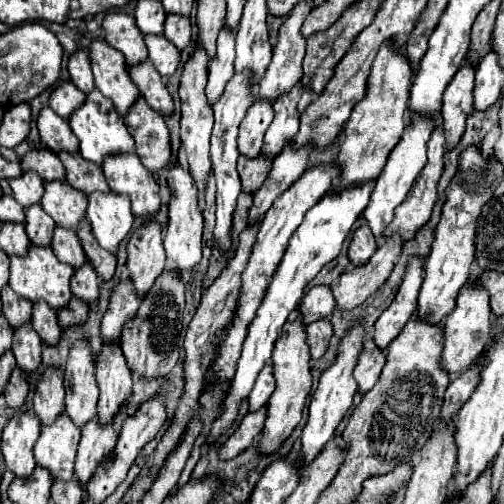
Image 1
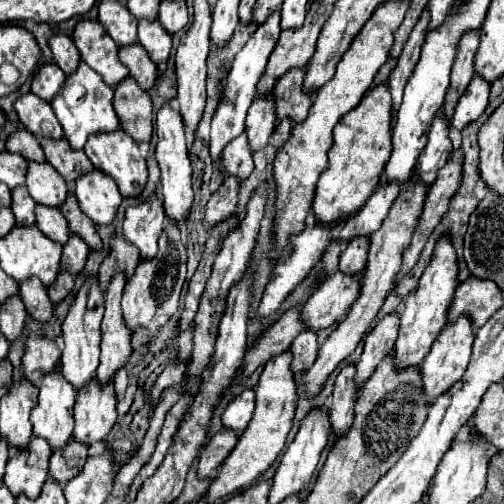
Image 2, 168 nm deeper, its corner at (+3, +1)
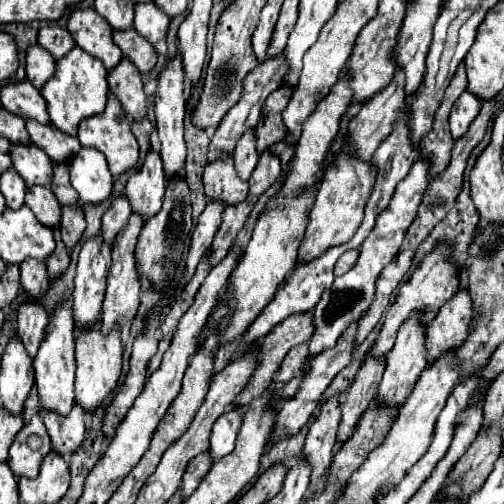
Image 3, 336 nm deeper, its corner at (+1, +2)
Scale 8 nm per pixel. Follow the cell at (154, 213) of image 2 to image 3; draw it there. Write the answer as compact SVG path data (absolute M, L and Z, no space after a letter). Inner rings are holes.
M148 149L144 165L130 175L124 187L124 195L128 197L134 213L140 213L142 219L150 219L152 215L156 215L156 211L160 211L164 191L166 175L162 169L160 153Z

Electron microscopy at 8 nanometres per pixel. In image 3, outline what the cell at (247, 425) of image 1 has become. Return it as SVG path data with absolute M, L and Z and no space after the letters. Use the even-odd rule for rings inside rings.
M200 453L196 459L192 459L188 463L188 469L182 477L182 501L186 501L196 491L196 487L200 485L204 475L208 473L210 465L212 465L212 459L208 453Z

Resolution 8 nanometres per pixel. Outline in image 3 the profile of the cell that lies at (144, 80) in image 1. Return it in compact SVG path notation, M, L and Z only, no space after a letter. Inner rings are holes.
M136 29L128 31L114 31L114 43L122 49L122 53L140 69L140 73L148 73L156 65L156 51L154 47L138 35Z

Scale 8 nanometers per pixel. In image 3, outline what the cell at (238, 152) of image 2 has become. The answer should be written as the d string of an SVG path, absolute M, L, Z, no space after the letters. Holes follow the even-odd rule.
M232 157L208 163L204 169L204 195L226 205L238 205L248 195L248 183L238 179Z

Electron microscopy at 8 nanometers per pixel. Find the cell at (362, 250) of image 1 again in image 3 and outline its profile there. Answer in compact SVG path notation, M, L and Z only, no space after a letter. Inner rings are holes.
M350 249L350 251L346 251L346 253L338 259L336 269L334 269L334 275L344 275L346 271L350 271L350 269L354 267L356 259L358 259L358 249Z

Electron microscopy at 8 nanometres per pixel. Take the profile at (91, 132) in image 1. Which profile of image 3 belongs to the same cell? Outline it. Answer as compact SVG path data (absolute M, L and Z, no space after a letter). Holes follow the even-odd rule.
M74 47L74 51L68 51L68 55L56 59L56 71L44 83L44 89L40 89L40 93L46 99L50 123L68 135L76 135L78 123L82 119L98 115L106 107L106 95L108 95L106 67L100 63L100 59L88 55L80 47Z

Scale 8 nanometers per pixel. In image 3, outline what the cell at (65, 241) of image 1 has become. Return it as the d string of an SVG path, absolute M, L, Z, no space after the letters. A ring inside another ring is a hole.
M28 187L26 205L34 211L42 225L54 227L60 223L60 203L56 203L56 195L52 195L50 187Z

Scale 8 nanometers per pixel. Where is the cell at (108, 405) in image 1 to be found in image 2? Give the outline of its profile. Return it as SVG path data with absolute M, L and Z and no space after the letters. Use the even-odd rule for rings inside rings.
M116 274L106 292L106 312L102 320L102 342L100 342L100 366L96 370L96 380L106 386L114 380L114 374L124 368L130 360L130 332L122 320L120 298L124 290L124 276Z

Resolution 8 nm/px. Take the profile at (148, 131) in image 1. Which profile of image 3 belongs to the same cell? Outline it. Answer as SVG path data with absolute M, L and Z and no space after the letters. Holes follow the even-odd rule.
M122 57L122 61L108 69L108 87L120 99L124 111L132 119L146 117L146 93L142 89L142 75L136 65Z

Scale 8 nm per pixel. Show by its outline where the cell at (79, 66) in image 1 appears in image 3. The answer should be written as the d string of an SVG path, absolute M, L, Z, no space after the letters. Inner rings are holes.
M42 27L38 31L38 45L44 47L54 59L64 57L76 43L72 35L62 27Z

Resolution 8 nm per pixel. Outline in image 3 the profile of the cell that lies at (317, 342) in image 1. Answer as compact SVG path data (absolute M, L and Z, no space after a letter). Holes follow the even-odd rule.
M306 343L296 345L294 349L290 349L288 355L284 357L280 369L278 369L278 381L286 383L286 381L290 381L292 377L300 375L300 367L302 367L302 363L304 363L306 357L308 357L308 345L306 345Z

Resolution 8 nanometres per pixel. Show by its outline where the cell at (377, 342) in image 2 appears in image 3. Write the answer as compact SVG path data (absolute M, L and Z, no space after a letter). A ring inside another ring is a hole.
M366 357L354 383L346 391L346 403L342 407L342 421L338 429L338 441L344 443L356 429L360 415L374 403L376 387L380 383L380 375L384 373L384 361L376 357Z

